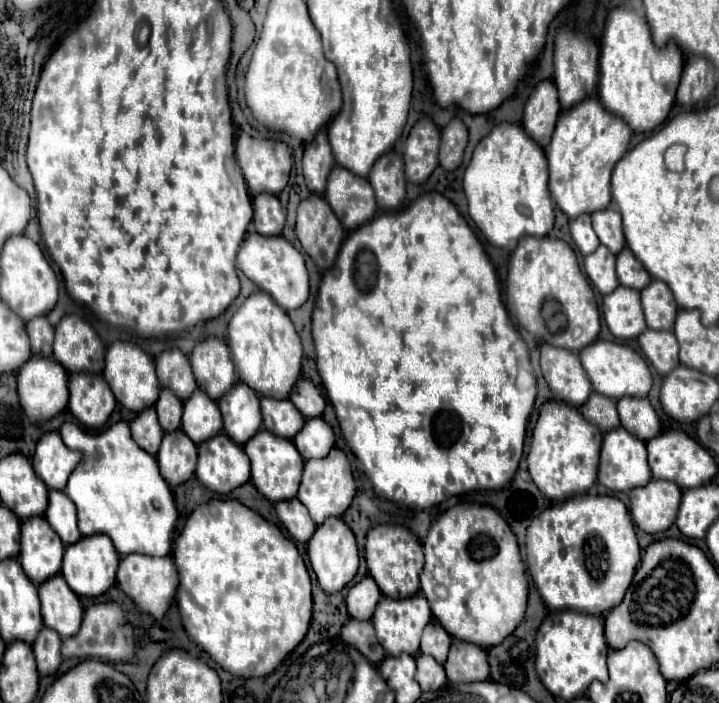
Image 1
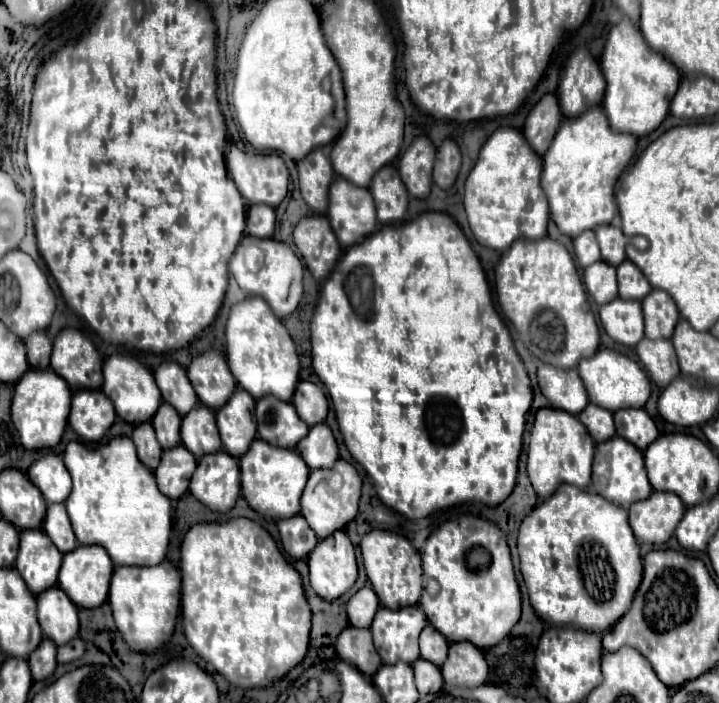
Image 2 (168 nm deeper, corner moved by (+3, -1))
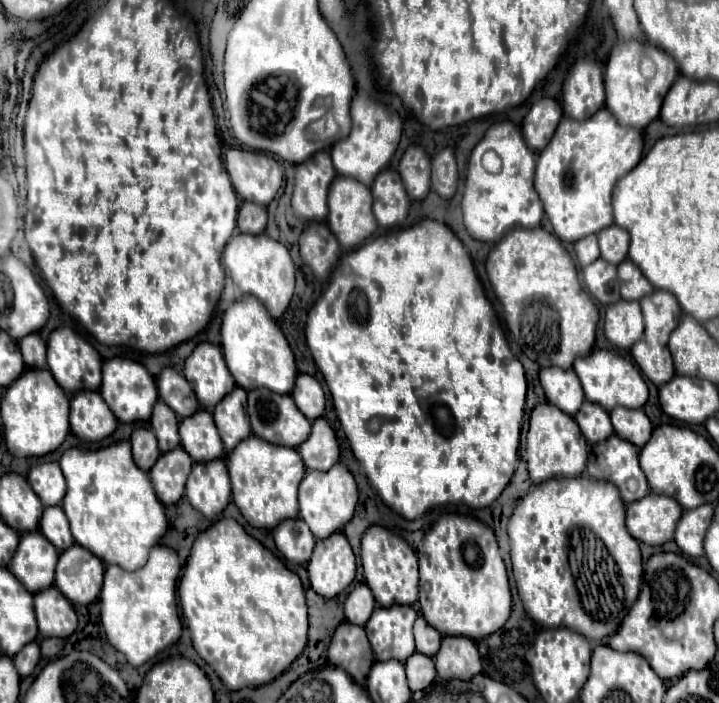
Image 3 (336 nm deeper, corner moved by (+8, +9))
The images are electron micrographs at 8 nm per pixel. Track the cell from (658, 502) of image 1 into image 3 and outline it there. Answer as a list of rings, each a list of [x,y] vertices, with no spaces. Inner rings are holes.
[[[649,492],[649,496],[627,506],[627,530],[639,542],[661,546],[673,538],[683,508],[665,494]]]

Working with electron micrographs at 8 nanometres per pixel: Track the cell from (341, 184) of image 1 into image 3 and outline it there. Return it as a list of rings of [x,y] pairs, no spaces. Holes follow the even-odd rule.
[[[337,176],[329,188],[329,216],[327,216],[327,226],[329,230],[337,236],[339,244],[345,250],[351,250],[365,242],[375,230],[377,230],[377,220],[371,210],[373,196],[369,196],[369,188],[365,184],[357,184],[357,180],[349,180],[345,176]]]

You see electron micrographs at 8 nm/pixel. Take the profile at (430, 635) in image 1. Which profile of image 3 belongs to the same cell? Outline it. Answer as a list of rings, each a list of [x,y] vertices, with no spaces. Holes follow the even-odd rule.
[[[423,616],[417,618],[415,622],[415,646],[417,646],[417,652],[425,654],[425,656],[435,656],[439,652],[439,646],[441,646],[441,634],[427,624],[427,620]]]

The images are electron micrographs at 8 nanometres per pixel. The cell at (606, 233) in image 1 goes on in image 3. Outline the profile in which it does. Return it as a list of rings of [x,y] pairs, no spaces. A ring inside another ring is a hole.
[[[611,224],[603,228],[599,234],[599,248],[601,248],[601,258],[619,264],[627,258],[627,248],[629,248],[629,234],[619,228],[617,224]]]

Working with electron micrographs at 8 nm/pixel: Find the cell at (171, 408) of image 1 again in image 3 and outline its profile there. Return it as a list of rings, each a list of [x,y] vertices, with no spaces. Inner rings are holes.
[[[161,400],[153,406],[153,416],[149,424],[159,440],[161,452],[169,452],[179,446],[179,432],[177,432],[179,418],[167,404],[161,404]]]

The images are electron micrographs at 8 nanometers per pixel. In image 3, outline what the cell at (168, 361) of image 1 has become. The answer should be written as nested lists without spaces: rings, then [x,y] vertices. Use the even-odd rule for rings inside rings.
[[[163,368],[157,376],[157,388],[159,398],[173,410],[177,416],[191,416],[195,410],[199,410],[197,398],[193,396],[193,390],[185,376],[175,372],[173,368]]]

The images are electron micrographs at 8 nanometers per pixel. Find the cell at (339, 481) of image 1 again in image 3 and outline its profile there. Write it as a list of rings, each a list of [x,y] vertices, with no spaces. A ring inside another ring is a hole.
[[[341,462],[329,468],[329,472],[309,472],[307,470],[305,478],[299,484],[299,516],[309,524],[317,540],[327,538],[329,534],[341,530],[353,518],[357,500],[359,500],[359,494],[357,494],[355,478],[347,470],[347,466],[343,466]]]

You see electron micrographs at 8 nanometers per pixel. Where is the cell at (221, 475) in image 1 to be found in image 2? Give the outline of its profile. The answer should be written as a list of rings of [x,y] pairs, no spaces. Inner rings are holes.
[[[224,450],[200,458],[190,482],[192,496],[212,512],[228,512],[234,508],[238,490],[238,460]]]

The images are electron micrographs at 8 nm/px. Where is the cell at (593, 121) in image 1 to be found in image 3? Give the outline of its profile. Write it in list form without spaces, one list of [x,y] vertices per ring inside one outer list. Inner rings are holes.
[[[607,108],[597,110],[587,120],[565,116],[553,134],[549,148],[539,152],[535,170],[535,190],[555,234],[565,242],[575,242],[587,234],[613,224],[613,188],[625,172],[633,170],[643,154],[643,136],[637,128],[619,126]]]

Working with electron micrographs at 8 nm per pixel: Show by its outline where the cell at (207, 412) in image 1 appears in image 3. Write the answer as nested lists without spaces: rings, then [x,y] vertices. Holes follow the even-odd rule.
[[[197,410],[189,420],[179,422],[181,446],[189,452],[195,462],[221,458],[225,448],[213,424],[213,416],[207,410]]]

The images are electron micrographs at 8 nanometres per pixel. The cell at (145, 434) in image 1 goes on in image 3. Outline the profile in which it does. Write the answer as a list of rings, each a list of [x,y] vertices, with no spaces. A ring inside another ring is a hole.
[[[135,428],[131,434],[131,446],[133,446],[133,458],[135,464],[143,470],[149,470],[155,460],[159,458],[159,448],[157,448],[157,438],[149,428]]]

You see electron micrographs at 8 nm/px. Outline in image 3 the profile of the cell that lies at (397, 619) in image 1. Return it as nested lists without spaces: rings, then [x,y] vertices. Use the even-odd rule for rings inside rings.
[[[393,604],[389,608],[375,608],[373,616],[365,624],[367,638],[373,646],[377,660],[401,660],[405,662],[415,652],[413,622],[417,612],[413,606]]]

